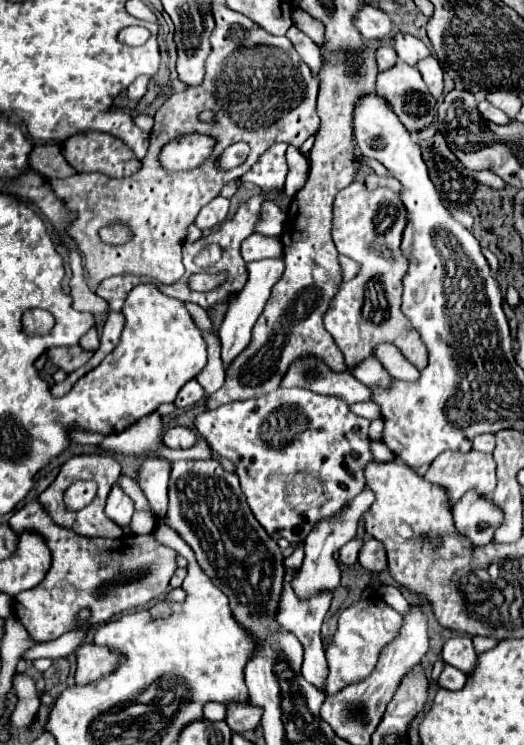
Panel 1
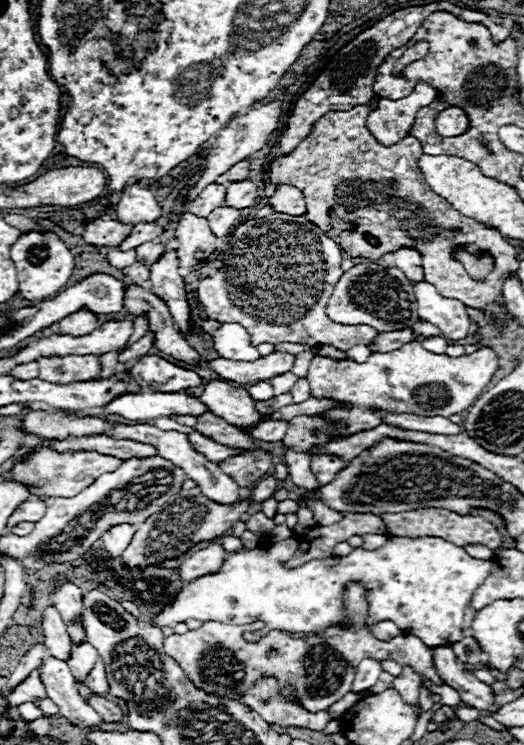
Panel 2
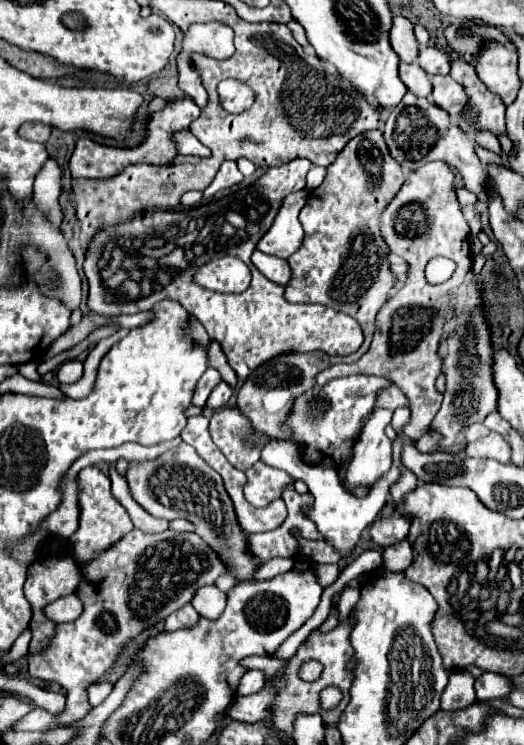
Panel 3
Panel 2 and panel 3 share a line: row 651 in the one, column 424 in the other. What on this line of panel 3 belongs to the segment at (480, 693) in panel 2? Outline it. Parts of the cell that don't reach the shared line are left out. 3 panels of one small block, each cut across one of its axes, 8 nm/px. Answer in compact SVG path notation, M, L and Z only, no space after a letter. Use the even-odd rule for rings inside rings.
M426 432L426 434L416 442L416 448L418 448L420 452L432 452L432 450L438 450L438 434Z

